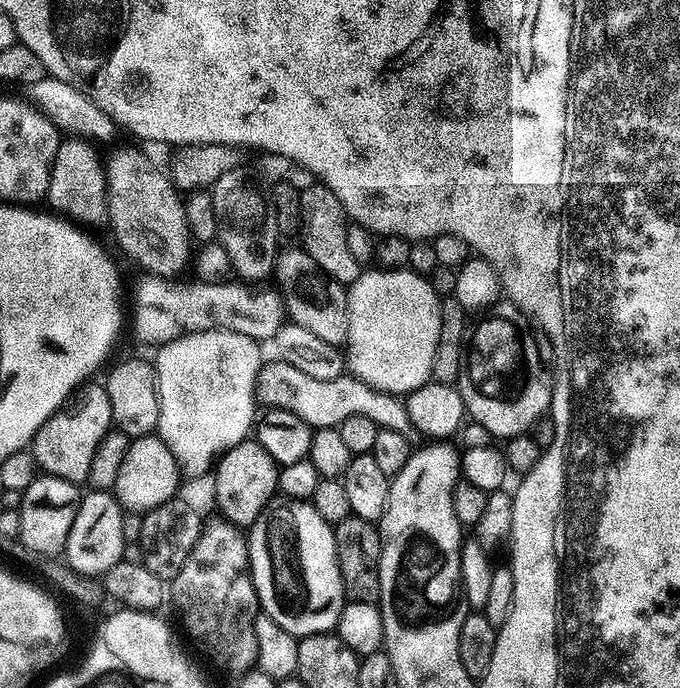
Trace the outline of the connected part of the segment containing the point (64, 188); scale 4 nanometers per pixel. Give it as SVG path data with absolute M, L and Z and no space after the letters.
M87 138L61 139L58 154L54 154L54 166L50 170L46 200L53 204L49 204L53 209L75 221L103 225L108 219L110 172L105 157L103 160L96 148L99 147Z

